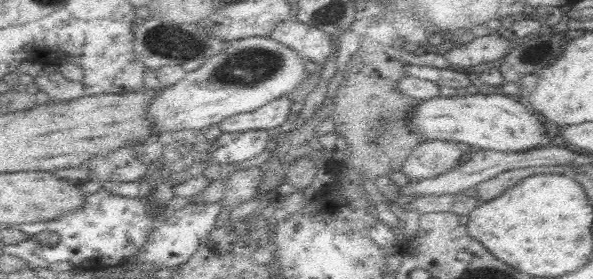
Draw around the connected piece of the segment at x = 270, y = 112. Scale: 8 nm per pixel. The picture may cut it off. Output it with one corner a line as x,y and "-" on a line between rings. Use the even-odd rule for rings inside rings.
284,96
271,100
256,110
229,116
218,126
222,133
245,132
246,130
271,131
280,126
287,128
287,116
296,109
294,101

